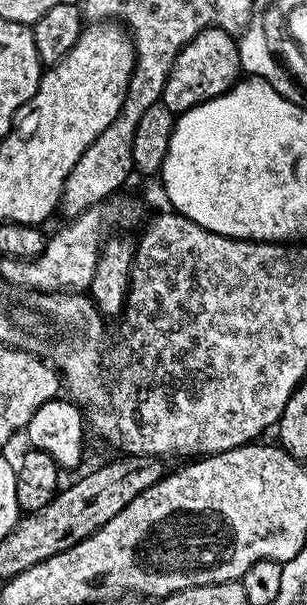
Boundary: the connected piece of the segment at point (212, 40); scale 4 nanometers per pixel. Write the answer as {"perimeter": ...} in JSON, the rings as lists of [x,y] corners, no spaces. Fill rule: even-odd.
{"perimeter":[[[209,27],[196,33],[196,37],[192,37],[192,41],[184,45],[184,49],[180,49],[168,73],[168,81],[162,90],[160,102],[175,113],[191,111],[196,105],[207,103],[230,90],[239,82],[241,71],[237,38],[219,27]]]}

